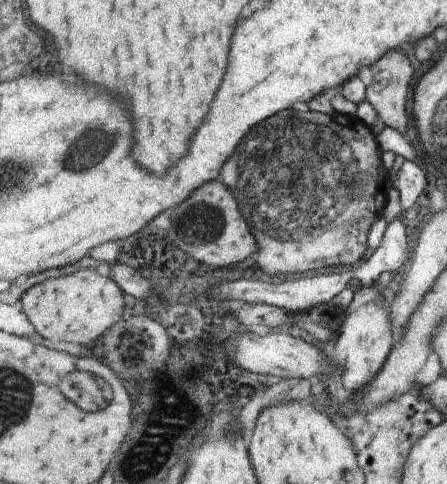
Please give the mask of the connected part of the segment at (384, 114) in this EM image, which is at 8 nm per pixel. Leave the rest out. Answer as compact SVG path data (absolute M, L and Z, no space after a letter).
M396 51L396 53L388 53L388 57L384 57L384 61L378 61L371 72L373 74L373 83L367 87L367 101L376 109L384 125L398 130L400 133L406 133L410 127L410 99L414 101L414 75L416 69L412 67L410 59Z

